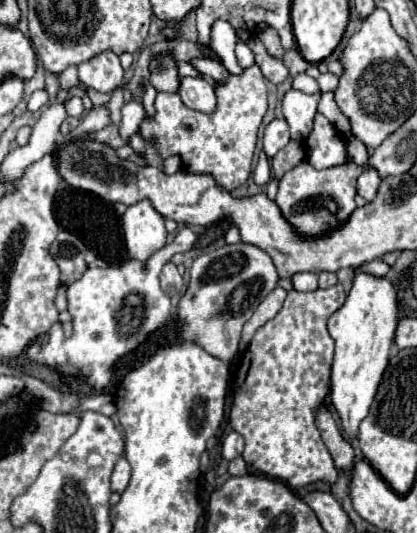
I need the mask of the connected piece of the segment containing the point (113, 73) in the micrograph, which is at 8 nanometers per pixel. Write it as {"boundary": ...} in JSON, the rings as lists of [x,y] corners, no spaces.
{"boundary":[[[105,51],[77,67],[79,81],[101,93],[111,93],[123,83],[123,67],[119,57],[111,51]]]}

